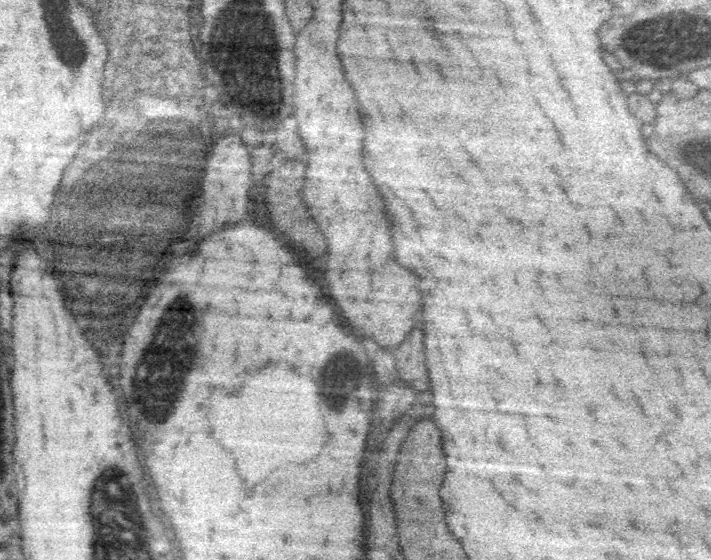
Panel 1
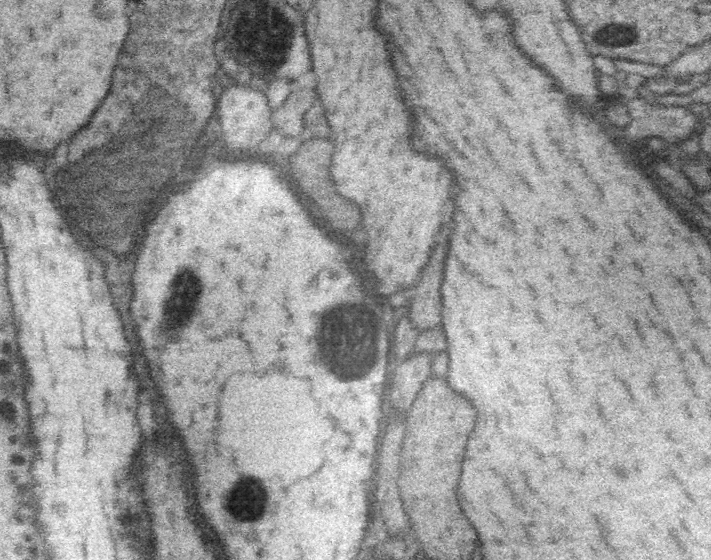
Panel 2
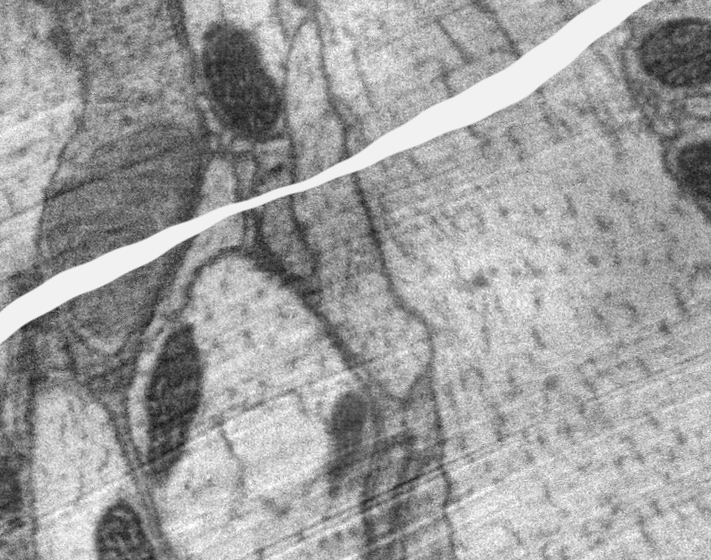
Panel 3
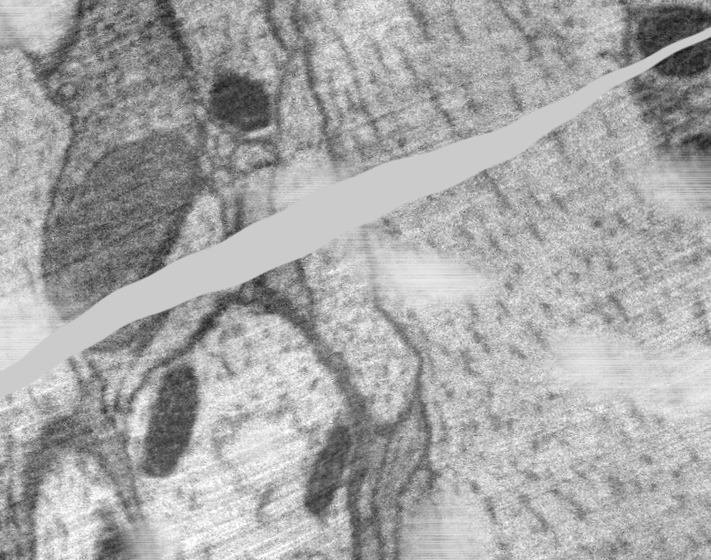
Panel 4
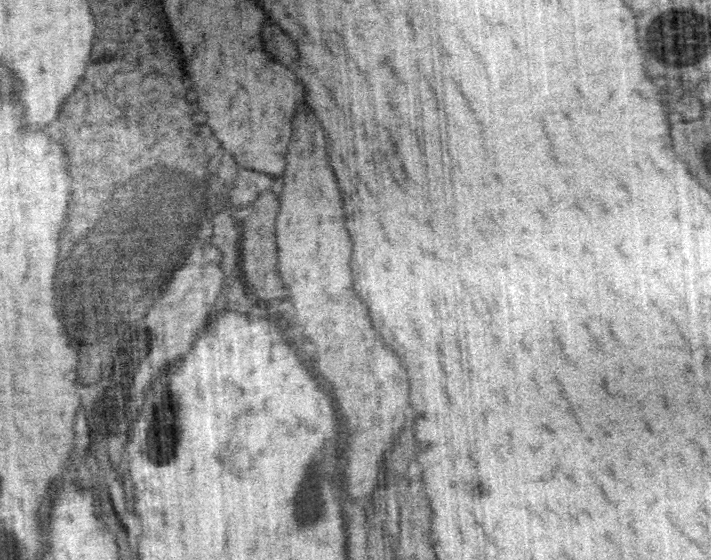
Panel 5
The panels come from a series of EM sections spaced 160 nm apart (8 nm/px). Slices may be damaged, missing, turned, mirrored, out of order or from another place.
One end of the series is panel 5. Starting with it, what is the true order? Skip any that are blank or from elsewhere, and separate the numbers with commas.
5, 4, 3, 1, 2

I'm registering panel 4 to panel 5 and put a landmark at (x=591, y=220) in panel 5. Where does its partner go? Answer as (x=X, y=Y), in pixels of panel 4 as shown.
(x=601, y=238)

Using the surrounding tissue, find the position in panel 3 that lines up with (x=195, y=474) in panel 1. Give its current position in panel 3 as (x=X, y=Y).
(x=207, y=494)

